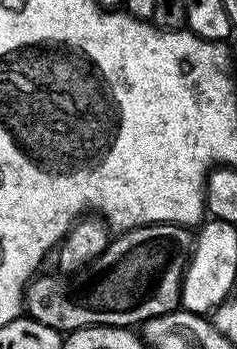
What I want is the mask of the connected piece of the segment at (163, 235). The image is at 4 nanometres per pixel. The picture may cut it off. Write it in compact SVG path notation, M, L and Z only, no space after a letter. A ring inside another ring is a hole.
M143 224L140 228L132 228L128 232L115 235L111 239L104 251L102 251L95 260L91 260L88 270L79 270L73 275L57 274L58 276L42 276L38 274L27 283L24 289L24 312L27 317L36 322L40 322L49 328L59 330L73 330L76 328L92 328L95 326L109 326L111 328L130 328L131 326L141 325L144 320L151 320L157 316L163 316L169 312L175 311L179 307L182 299L182 277L186 275L186 265L190 259L192 251L192 232L189 227L182 224Z

